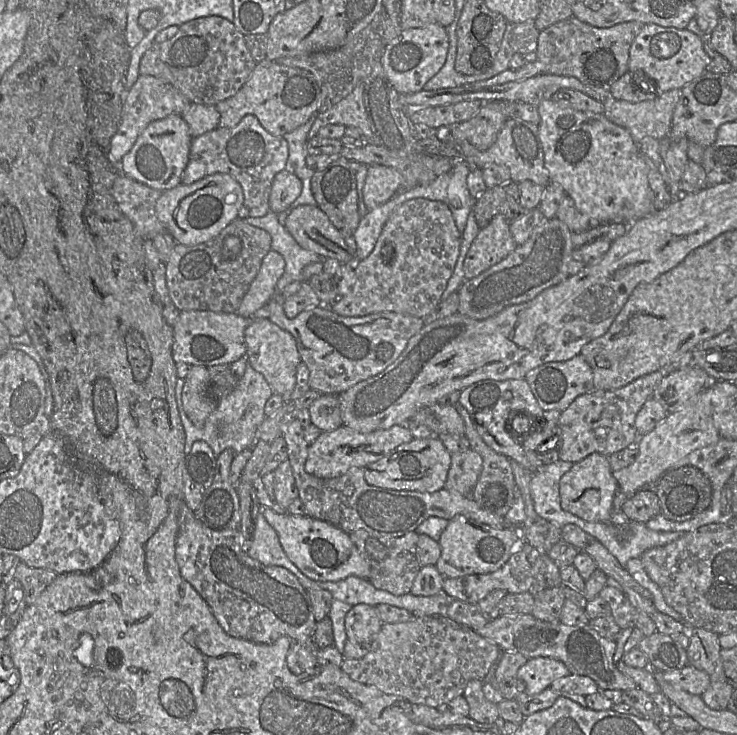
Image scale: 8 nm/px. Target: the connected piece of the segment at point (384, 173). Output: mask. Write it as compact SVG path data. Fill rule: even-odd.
M384 165L368 166L363 187L364 203L369 211L384 204L400 192L402 175Z

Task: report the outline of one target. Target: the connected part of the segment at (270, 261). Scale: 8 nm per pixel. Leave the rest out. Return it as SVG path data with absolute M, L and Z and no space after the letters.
M270 250L263 258L257 276L242 299L236 313L250 318L274 296L276 285L284 273L285 260L278 252Z

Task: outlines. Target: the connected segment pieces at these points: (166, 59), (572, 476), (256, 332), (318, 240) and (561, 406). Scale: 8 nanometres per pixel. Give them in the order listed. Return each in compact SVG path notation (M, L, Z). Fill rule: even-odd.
M206 16L182 24L178 33L169 40L159 43L154 40L141 59L139 74L154 76L170 83L192 103L216 105L235 95L249 79L257 64L246 46L245 35L233 22L221 16Z
M593 453L573 464L559 482L561 508L587 522L609 522L613 516L613 500L618 484L613 477L609 456Z
M269 318L251 319L251 323L245 330L246 356L249 364L256 371L260 372L274 393L283 397L284 401L292 400L292 393L296 384L296 371L299 363L302 361L297 349L295 338L288 331L281 329Z
M299 205L293 208L284 221L284 227L302 248L317 253L323 258L336 259L341 264L355 264L357 260L349 252L345 238L317 205Z
M577 355L564 362L549 362L530 370L525 380L544 411L563 411L579 396L594 390L593 371L583 356Z

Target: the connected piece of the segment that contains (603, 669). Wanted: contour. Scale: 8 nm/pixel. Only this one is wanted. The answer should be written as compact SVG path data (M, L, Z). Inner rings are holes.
M517 614L490 619L485 626L472 630L494 642L502 651L520 653L527 659L550 657L559 660L566 665L570 674L594 680L600 691L638 688L633 679L620 672L613 662L616 641L600 636L588 623L568 626L562 622L542 621L532 614Z

